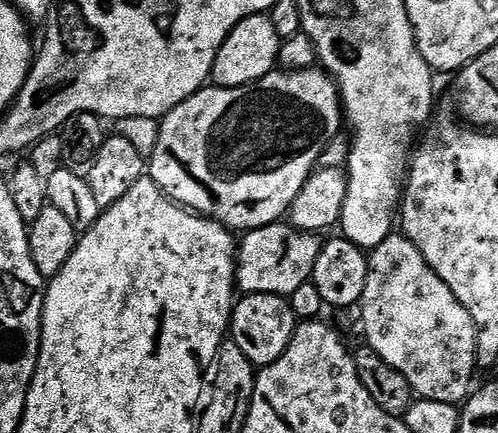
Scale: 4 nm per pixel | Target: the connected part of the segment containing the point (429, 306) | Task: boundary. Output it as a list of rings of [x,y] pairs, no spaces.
[[[394,232],[370,251],[366,292],[360,301],[358,313],[364,317],[367,345],[372,346],[374,352],[378,352],[378,356],[382,356],[386,364],[390,364],[390,368],[398,368],[398,372],[406,376],[419,397],[457,404],[469,397],[473,389],[472,377],[478,371],[474,320],[470,312],[466,312],[458,296],[450,292],[450,288],[434,272],[434,268],[426,264],[422,252],[418,252],[418,248],[414,248],[414,244],[403,233]]]

